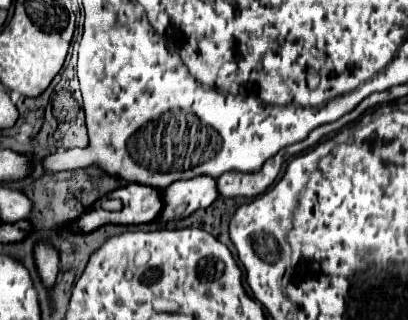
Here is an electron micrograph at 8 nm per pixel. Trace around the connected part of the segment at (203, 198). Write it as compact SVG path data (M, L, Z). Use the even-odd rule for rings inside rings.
M200 175L188 181L176 181L168 189L164 189L164 213L160 213L158 221L184 219L196 209L212 205L218 195L220 193L216 179L208 175Z

